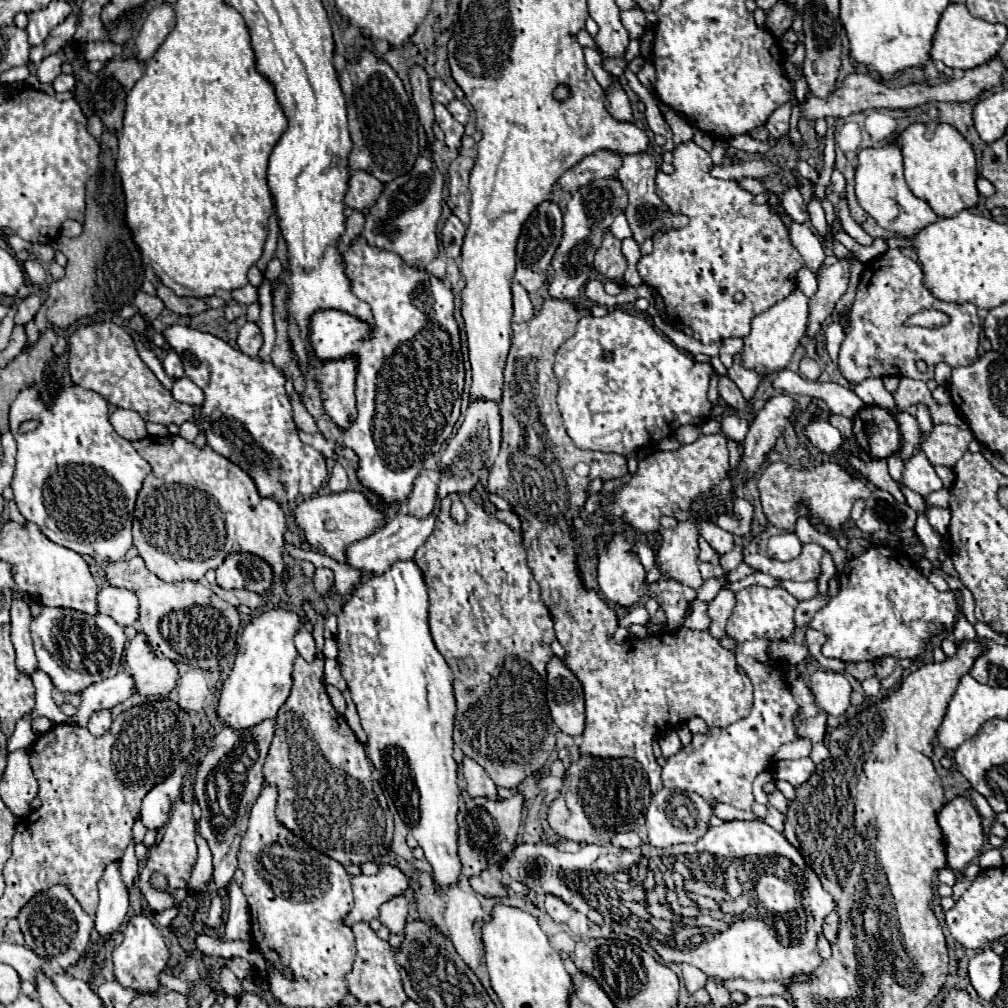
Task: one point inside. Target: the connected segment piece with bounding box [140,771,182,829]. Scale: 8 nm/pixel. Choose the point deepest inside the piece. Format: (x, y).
(155, 811)

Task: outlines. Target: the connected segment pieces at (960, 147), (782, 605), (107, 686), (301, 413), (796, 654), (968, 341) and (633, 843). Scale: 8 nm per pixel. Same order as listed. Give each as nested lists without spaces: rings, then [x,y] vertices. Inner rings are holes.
[[[922,123],[910,125],[902,135],[902,157],[904,157],[904,179],[910,191],[926,201],[938,217],[956,217],[960,211],[970,209],[978,203],[976,189],[976,157],[972,145],[952,129],[952,125],[934,125],[928,129]]]
[[[752,585],[736,593],[736,607],[728,619],[726,633],[736,641],[750,641],[754,637],[768,637],[768,639],[790,639],[794,633],[794,609],[798,599],[792,597],[786,589],[774,587],[766,589],[760,585]]]
[[[118,671],[114,677],[104,679],[96,685],[90,685],[88,689],[84,689],[80,693],[82,703],[80,703],[80,717],[72,719],[72,723],[86,727],[88,725],[88,717],[94,711],[100,709],[112,709],[114,705],[122,703],[124,699],[128,699],[134,693],[134,679],[126,673],[126,671]]]
[[[290,379],[286,381],[286,395],[290,397],[290,403],[292,403],[292,419],[294,419],[296,427],[300,431],[306,431],[306,433],[316,433],[316,423],[314,423],[312,415],[306,411],[306,407],[300,401],[298,393],[292,389],[292,381]]]
[[[778,641],[778,643],[770,643],[770,653],[776,659],[782,659],[782,661],[788,661],[788,663],[796,665],[808,655],[808,647],[798,645],[794,641]]]
[[[888,249],[884,255],[864,265],[856,299],[850,311],[850,329],[842,341],[838,355],[838,369],[850,385],[858,385],[872,377],[910,377],[928,381],[934,379],[934,367],[946,363],[954,367],[972,365],[978,359],[978,335],[980,321],[972,303],[946,303],[936,299],[930,289],[922,283],[922,267],[910,257],[902,255],[900,249]],[[936,309],[950,317],[942,327],[906,327],[906,319],[918,311]],[[924,359],[928,371],[920,373],[916,361]]]
[[[630,831],[630,833],[618,833],[614,839],[612,839],[612,845],[616,847],[622,847],[622,849],[636,849],[642,845],[638,833]]]

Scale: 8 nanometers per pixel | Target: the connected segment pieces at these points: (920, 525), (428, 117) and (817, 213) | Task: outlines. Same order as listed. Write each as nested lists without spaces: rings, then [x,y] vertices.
[[[918,513],[918,521],[916,521],[916,527],[914,527],[916,535],[920,537],[924,549],[926,549],[926,559],[930,561],[932,565],[932,571],[940,569],[942,563],[938,561],[938,555],[940,555],[940,545],[942,545],[942,537],[928,525],[928,519],[926,519],[926,513]]]
[[[412,67],[412,73],[410,73],[410,83],[412,83],[412,97],[414,97],[414,103],[418,107],[418,117],[420,117],[420,123],[424,125],[426,129],[426,135],[428,135],[428,141],[434,143],[436,137],[432,133],[432,123],[434,123],[434,109],[432,109],[432,97],[430,97],[430,77],[426,75],[426,71],[422,67]]]
[[[812,195],[812,199],[810,199],[810,203],[808,203],[808,213],[810,213],[810,221],[812,221],[814,229],[816,229],[822,237],[826,237],[828,227],[826,227],[826,219],[824,219],[824,209],[822,209],[820,201],[818,201],[814,195]]]

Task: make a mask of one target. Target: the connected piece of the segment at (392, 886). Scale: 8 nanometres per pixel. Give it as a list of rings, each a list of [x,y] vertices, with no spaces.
[[[382,865],[380,871],[372,877],[358,875],[352,877],[352,889],[354,889],[354,909],[344,919],[346,925],[354,925],[356,921],[372,921],[378,917],[378,909],[402,895],[410,887],[410,877],[402,873],[394,865]]]

